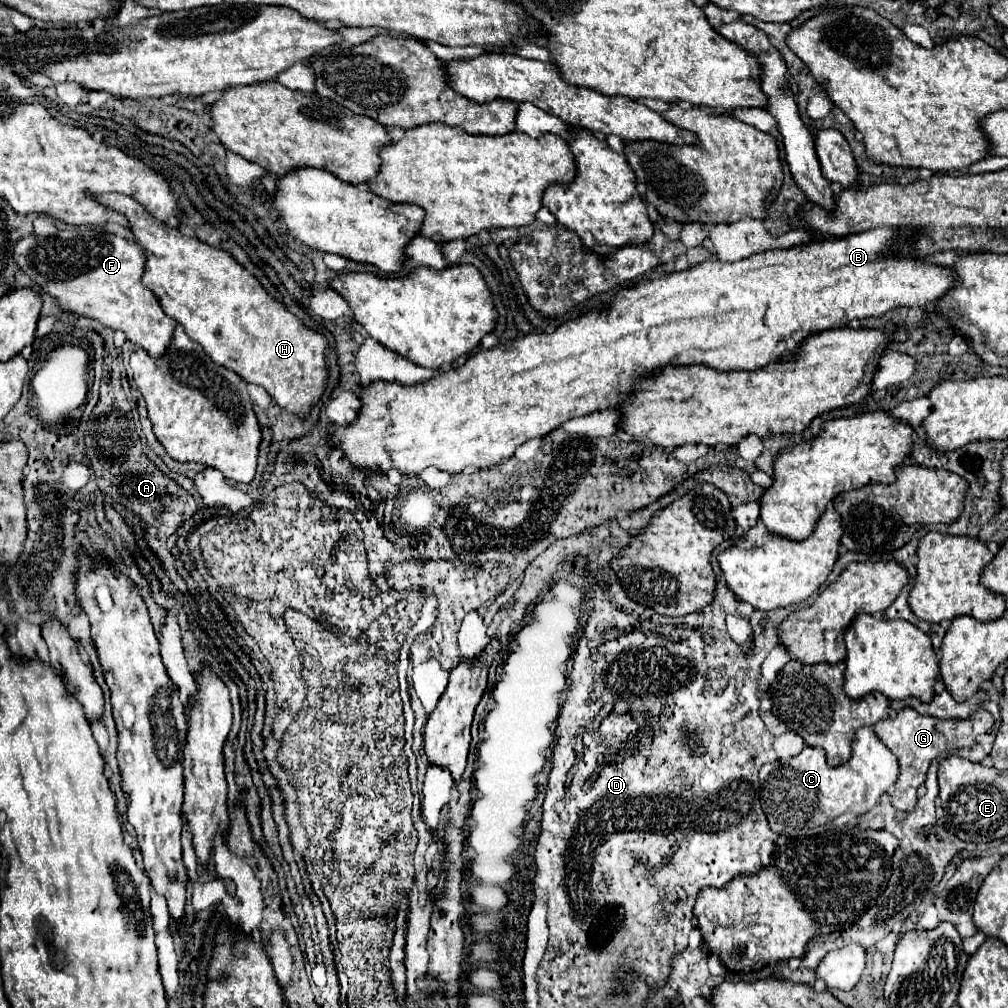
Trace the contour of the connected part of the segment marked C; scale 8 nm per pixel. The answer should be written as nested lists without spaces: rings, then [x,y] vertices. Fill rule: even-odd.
[[[861,727],[855,733],[855,739],[853,739],[853,755],[851,755],[851,759],[845,765],[829,767],[827,761],[825,761],[823,749],[813,749],[813,747],[805,747],[797,757],[791,757],[787,761],[777,761],[777,763],[763,765],[761,771],[759,771],[761,807],[763,807],[765,815],[767,815],[769,827],[775,833],[791,835],[793,831],[813,829],[813,827],[825,825],[825,823],[833,821],[835,817],[839,817],[843,813],[863,815],[863,813],[871,811],[873,805],[879,801],[879,797],[883,793],[887,793],[887,789],[897,781],[897,777],[899,777],[897,757],[887,749],[887,745],[883,745],[879,741],[879,737],[875,735],[873,727]]]

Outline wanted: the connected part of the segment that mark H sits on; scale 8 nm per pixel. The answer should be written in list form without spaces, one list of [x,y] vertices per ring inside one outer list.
[[[87,193],[87,197],[127,217],[135,243],[145,251],[143,287],[155,293],[163,311],[181,323],[185,333],[197,341],[217,365],[233,369],[247,383],[265,387],[289,413],[305,417],[311,411],[327,383],[327,341],[321,333],[307,329],[227,251],[215,249],[197,237],[187,237],[177,227],[165,225],[127,195]]]

